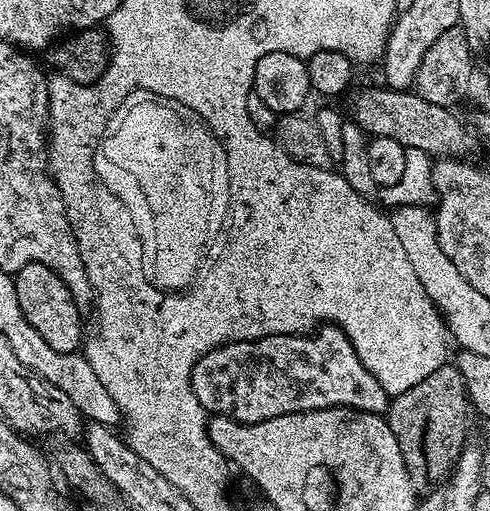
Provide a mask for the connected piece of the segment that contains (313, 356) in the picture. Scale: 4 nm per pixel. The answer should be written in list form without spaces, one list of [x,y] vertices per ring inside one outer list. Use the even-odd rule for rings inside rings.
[[[326,323],[299,336],[267,336],[211,348],[202,358],[198,358],[194,366],[192,389],[205,413],[228,416],[243,424],[257,424],[282,414],[323,408],[353,408],[359,412],[384,414],[390,403],[388,392],[378,382],[378,378],[374,378],[374,374],[362,366],[362,358],[358,358],[347,334],[336,325]]]

